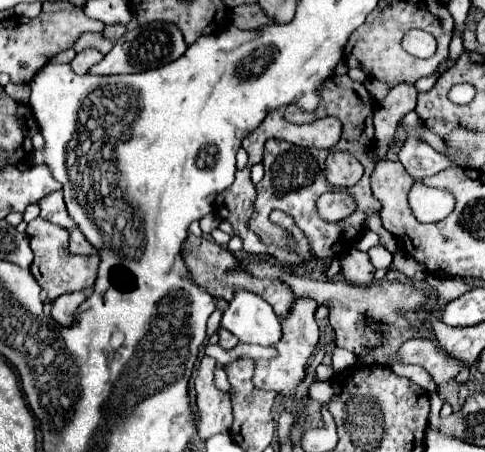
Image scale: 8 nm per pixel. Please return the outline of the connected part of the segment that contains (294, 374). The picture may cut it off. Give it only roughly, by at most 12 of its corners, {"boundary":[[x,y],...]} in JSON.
{"boundary":[[295,299],[279,355],[257,359],[253,385],[291,405],[319,343],[315,301]]}

